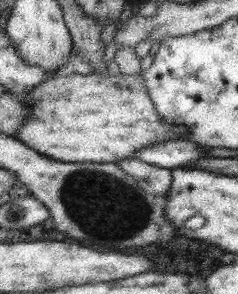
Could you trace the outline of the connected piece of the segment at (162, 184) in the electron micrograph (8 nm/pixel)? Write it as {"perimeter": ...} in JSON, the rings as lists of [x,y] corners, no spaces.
{"perimeter":[[[136,159],[121,160],[116,164],[126,175],[133,178],[142,179],[148,182],[148,187],[152,186],[151,194],[156,196],[166,196],[168,188],[171,186],[172,175],[169,169],[158,168]]]}

